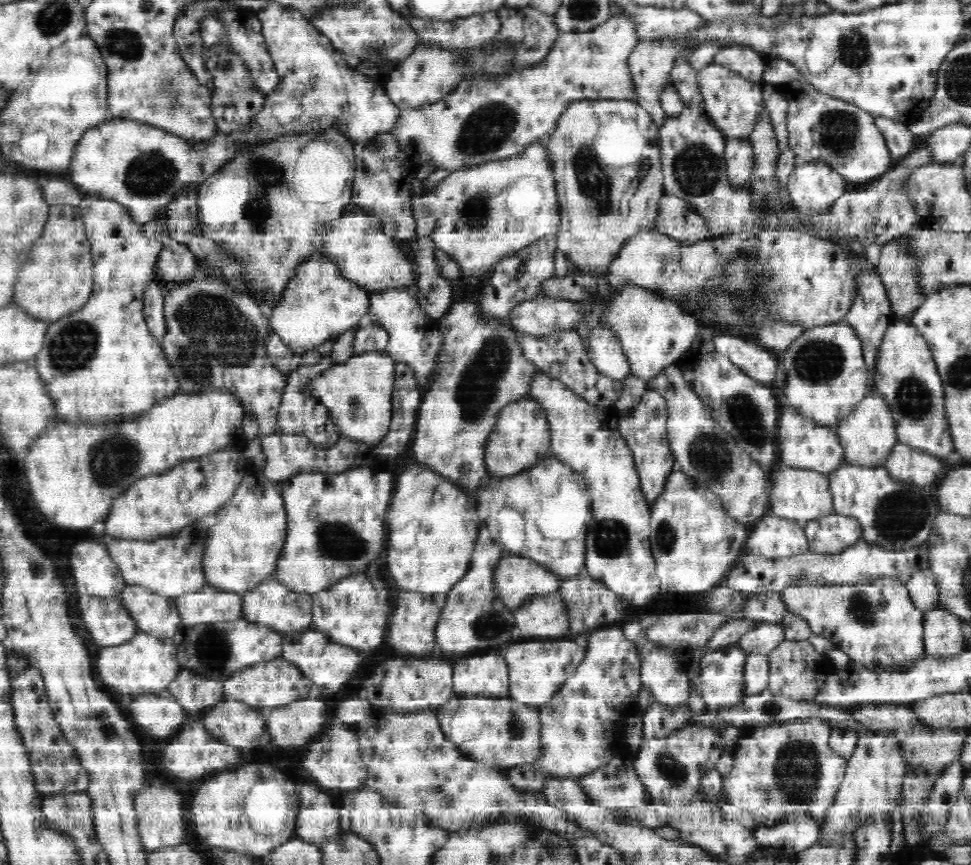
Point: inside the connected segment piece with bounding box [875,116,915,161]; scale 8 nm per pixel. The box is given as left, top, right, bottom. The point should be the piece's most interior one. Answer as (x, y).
(899, 139)

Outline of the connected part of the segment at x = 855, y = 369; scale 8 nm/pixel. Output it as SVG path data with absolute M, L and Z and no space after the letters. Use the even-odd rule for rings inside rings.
M847 322L821 325L809 330L794 340L786 352L782 352L782 370L786 373L785 384L782 386L782 402L785 407L793 408L798 414L812 419L818 425L837 425L846 418L860 400L872 387L872 370L864 361L863 344L856 337L856 332Z

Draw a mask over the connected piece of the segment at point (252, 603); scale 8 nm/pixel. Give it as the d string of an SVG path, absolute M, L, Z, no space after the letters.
M272 578L260 582L256 588L249 589L242 594L243 617L250 622L263 624L281 634L302 632L312 628L313 600L310 594L294 592L280 581Z

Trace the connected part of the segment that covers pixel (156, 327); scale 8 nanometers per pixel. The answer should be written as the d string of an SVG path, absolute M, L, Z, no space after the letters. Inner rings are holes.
M152 282L144 292L144 321L148 331L160 340L166 333L164 302L166 288L162 283Z

